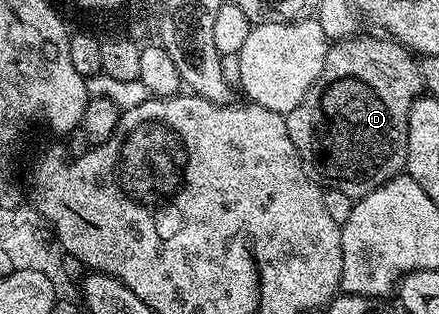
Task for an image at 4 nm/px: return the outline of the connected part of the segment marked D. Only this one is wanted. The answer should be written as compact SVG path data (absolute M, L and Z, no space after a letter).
M351 36L335 41L327 49L324 68L304 100L284 115L288 136L300 156L306 173L319 186L344 192L352 199L364 197L388 180L403 173L408 152L408 112L414 99L423 93L415 55L389 36Z

